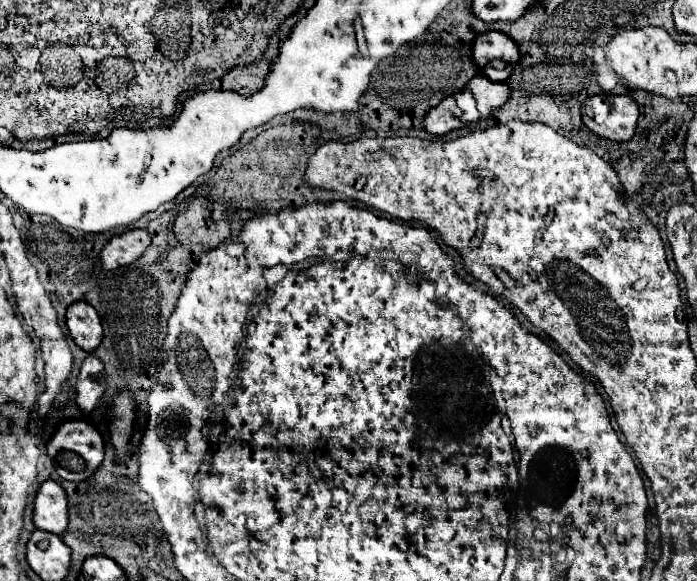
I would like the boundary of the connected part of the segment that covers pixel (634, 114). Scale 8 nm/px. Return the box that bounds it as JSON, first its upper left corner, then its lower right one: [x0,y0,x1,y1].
[581,95,639,141]

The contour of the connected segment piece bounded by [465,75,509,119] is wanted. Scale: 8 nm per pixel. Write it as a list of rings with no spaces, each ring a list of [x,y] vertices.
[[[475,75],[475,79],[465,85],[465,91],[477,99],[477,109],[483,119],[489,119],[491,113],[509,99],[509,87],[505,83],[493,83],[483,75]]]

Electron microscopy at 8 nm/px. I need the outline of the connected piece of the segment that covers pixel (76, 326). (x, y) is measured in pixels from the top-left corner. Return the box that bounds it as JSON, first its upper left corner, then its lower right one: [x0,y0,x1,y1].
[67,301,103,353]

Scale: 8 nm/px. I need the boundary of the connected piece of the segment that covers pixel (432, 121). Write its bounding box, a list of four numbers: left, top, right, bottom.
[425,97,463,135]

